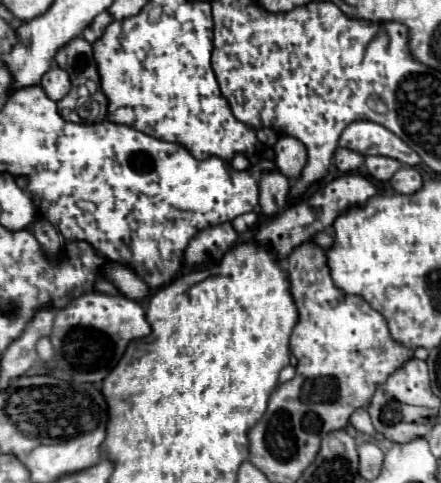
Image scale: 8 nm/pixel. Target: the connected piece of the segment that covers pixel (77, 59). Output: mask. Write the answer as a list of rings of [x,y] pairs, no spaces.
[[[77,38],[77,42],[69,42],[69,46],[65,46],[65,50],[57,52],[55,64],[61,70],[65,70],[71,80],[69,94],[63,100],[59,100],[57,106],[59,106],[59,110],[75,112],[79,98],[89,98],[85,82],[87,80],[99,82],[99,72],[97,72],[91,44],[85,42],[83,38]]]

